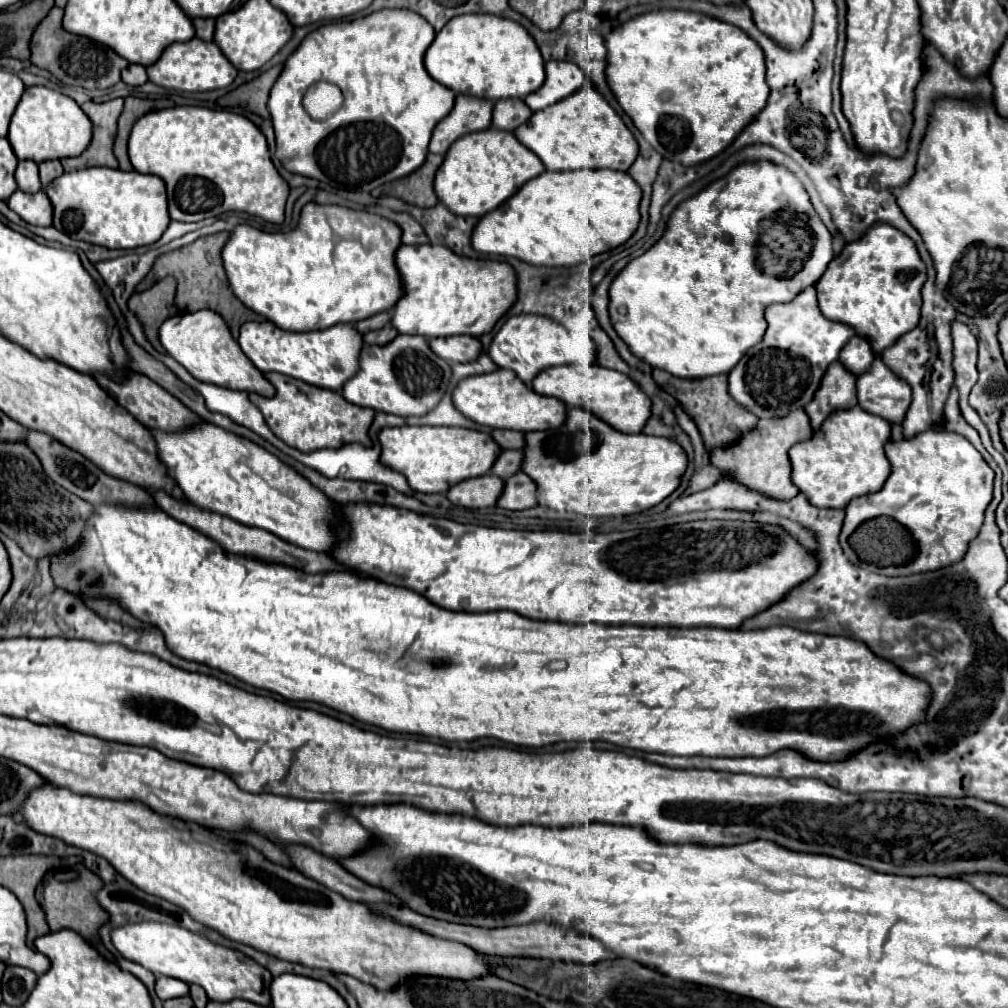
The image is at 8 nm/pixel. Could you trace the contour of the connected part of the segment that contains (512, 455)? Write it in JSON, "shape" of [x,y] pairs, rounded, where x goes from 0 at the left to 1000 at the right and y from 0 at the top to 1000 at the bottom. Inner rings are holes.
{"shape":[[[500,447],[500,449],[496,449],[496,453],[492,455],[492,459],[490,459],[490,463],[488,463],[486,469],[494,471],[494,473],[498,473],[498,475],[504,475],[504,473],[508,473],[510,469],[516,467],[518,455],[520,455],[520,449],[518,449],[518,447]]]}

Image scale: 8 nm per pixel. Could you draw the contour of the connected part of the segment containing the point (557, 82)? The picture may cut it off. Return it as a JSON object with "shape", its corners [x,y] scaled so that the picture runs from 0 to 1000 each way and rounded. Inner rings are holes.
{"shape":[[[544,61],[542,63],[542,80],[532,92],[526,92],[520,102],[528,110],[536,110],[544,104],[550,104],[563,94],[571,92],[579,82],[579,72],[571,63],[565,61]]]}

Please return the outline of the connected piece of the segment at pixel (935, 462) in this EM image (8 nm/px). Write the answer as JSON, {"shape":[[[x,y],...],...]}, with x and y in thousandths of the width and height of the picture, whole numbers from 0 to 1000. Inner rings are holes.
{"shape":[[[921,426],[905,436],[881,438],[879,453],[883,455],[885,467],[877,483],[863,489],[867,491],[867,513],[885,513],[899,525],[905,525],[913,549],[909,549],[909,557],[885,564],[873,564],[855,557],[851,561],[873,570],[891,572],[935,564],[952,557],[976,519],[976,507],[984,497],[986,467],[958,434],[944,428]]]}

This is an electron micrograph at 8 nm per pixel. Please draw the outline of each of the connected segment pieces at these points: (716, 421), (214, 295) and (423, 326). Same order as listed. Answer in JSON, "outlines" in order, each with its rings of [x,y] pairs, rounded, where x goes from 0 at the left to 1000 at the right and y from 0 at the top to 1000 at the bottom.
{"outlines":[[[[649,366],[647,372],[649,372],[649,378],[653,380],[653,384],[657,384],[661,390],[665,390],[667,394],[671,394],[677,400],[679,408],[692,422],[702,445],[726,441],[730,438],[730,434],[734,434],[738,428],[744,428],[752,418],[752,414],[748,410],[742,410],[742,406],[738,406],[736,402],[730,402],[730,398],[726,398],[726,392],[722,390],[722,372],[718,372],[718,370],[710,372],[710,374],[698,374],[698,376],[675,376],[675,374],[667,374],[665,370],[661,370],[657,366]]],[[[220,229],[220,231],[208,233],[208,235],[198,235],[190,243],[185,243],[183,247],[175,247],[175,249],[159,253],[155,257],[151,269],[149,269],[149,277],[159,279],[165,273],[171,273],[177,279],[175,305],[179,307],[179,311],[210,307],[224,316],[230,332],[234,334],[240,320],[260,318],[262,314],[252,311],[250,307],[246,307],[242,301],[238,301],[238,297],[228,287],[228,281],[226,281],[226,275],[224,275],[224,269],[222,269],[222,261],[220,261],[220,247],[226,241],[226,237],[228,237],[228,231]]],[[[397,243],[393,251],[393,263],[401,283],[401,295],[389,307],[389,324],[405,332],[421,334],[440,334],[440,332],[470,332],[476,334],[486,330],[490,322],[502,313],[502,309],[512,301],[514,279],[508,263],[490,257],[466,257],[452,253],[440,243]]]]}

